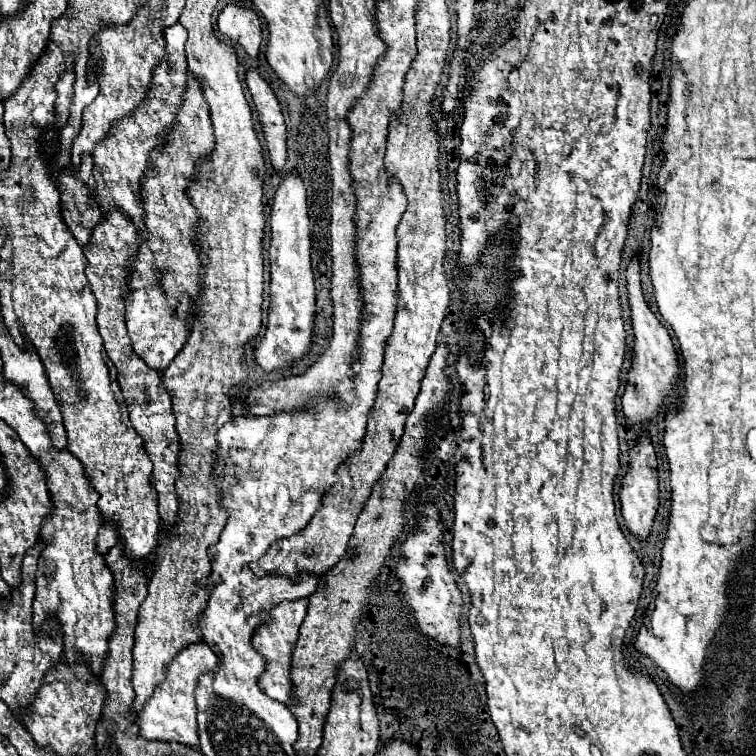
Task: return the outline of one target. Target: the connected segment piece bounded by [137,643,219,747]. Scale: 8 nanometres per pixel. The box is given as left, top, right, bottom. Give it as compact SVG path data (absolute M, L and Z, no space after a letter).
M195 643L183 649L169 665L165 681L155 689L153 699L147 701L145 709L141 715L137 715L137 725L139 733L145 739L153 741L177 741L187 747L197 747L199 743L199 733L197 733L197 707L195 707L195 685L197 679L203 673L217 671L219 657L205 645L205 643Z

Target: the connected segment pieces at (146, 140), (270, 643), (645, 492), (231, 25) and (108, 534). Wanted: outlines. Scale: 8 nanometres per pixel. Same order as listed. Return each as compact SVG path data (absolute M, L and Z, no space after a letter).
M177 23L173 27L167 27L163 31L167 41L167 59L161 61L161 65L153 73L153 83L149 89L149 99L135 111L131 117L121 119L115 125L115 131L111 131L103 143L95 147L93 153L93 175L97 179L97 189L101 189L99 201L103 213L107 213L111 207L119 207L139 233L145 233L145 211L143 211L143 189L141 179L145 179L151 171L151 151L161 149L163 143L167 143L169 129L173 127L175 115L179 113L179 103L183 95L183 87L187 87L187 59L185 59L185 41L187 41L187 29Z
M307 599L283 601L269 611L269 623L259 627L259 631L253 635L253 647L267 659L267 669L259 679L259 685L271 699L281 701L283 705L293 705L295 701L293 681L291 681L291 651L295 649L299 627L305 619L305 613L307 613Z
M641 437L639 443L631 449L629 473L623 477L623 487L621 487L623 519L625 519L631 535L635 535L639 541L647 541L647 537L651 535L653 519L655 519L657 507L659 507L659 479L657 479L655 469L657 469L657 461L655 461L655 451L653 451L651 439Z
M227 5L217 17L217 27L223 37L229 37L251 59L257 59L259 47L263 41L263 33L261 33L261 21L255 11L251 11L247 7Z
M107 521L103 523L103 529L99 531L99 553L107 553L113 545L117 543L117 523L115 521Z

